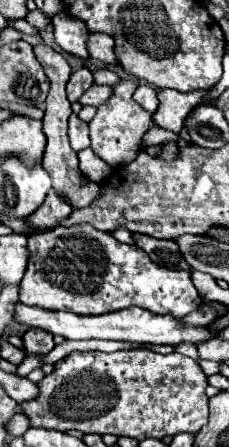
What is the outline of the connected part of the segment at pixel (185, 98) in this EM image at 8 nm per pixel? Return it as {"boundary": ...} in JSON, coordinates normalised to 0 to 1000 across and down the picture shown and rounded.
{"boundary":[[[930,195],[886,199],[886,204],[843,204],[843,208],[782,208],[782,204],[755,204],[755,199],[694,199],[694,239],[659,257],[668,280],[738,289],[738,293],[782,302],[790,289],[799,289],[799,266],[921,204],[930,204]]]}

